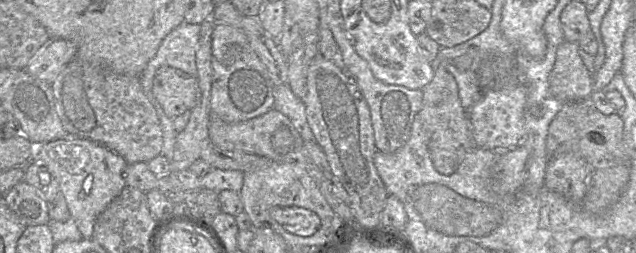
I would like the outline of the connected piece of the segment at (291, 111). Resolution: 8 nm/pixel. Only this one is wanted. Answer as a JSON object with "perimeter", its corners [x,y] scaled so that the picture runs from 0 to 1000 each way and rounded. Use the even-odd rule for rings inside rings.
{"perimeter":[[[453,332],[432,336],[429,352],[429,431],[451,458],[480,561],[497,561],[483,482],[480,415],[458,356]]]}

